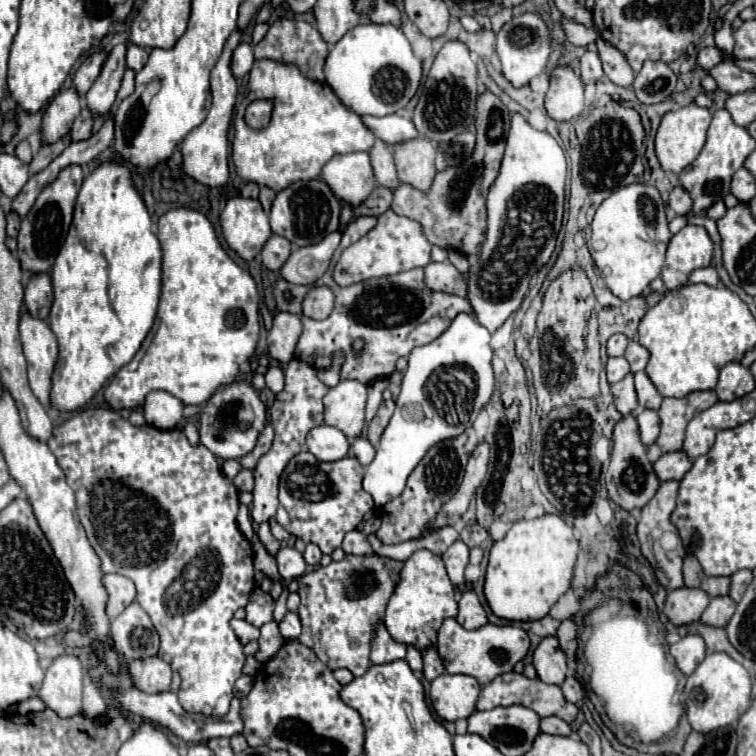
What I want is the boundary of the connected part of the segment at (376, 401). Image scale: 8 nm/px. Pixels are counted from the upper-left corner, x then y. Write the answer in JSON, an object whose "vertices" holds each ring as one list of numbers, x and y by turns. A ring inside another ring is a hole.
{"vertices":[[379,378,379,380,373,380,371,384,369,384,369,398,367,398,367,422,371,422,373,420,373,416,375,416,375,412,377,412,377,408,379,408,379,404,383,402,383,390,387,388,387,378]]}

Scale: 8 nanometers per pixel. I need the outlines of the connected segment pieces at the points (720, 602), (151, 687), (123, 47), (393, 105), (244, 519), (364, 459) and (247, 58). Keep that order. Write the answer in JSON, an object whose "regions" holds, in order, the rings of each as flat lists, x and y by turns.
{"regions":[[[717,596,709,602,707,610,701,616,701,622,721,628,721,626,727,626,733,612,735,612,735,602,729,596]],[[157,656,151,658,143,658,143,660,135,660,129,662,129,672,133,678,133,684,147,694,153,692,165,692,171,686,171,666,167,662,163,662]],[[117,44,109,58,103,64,103,70,99,74,99,78,93,82,93,86,89,88,89,92,85,94,87,106,93,112,93,118,97,116,105,116,111,112,117,90,121,86,121,78,125,72,125,52,127,52,127,44]],[[359,24,349,30,325,60,325,82,339,100,359,116,385,116,405,108,421,80,421,60,415,58,401,28,391,24]],[[239,504,239,516,237,516,239,528,245,534,247,540,253,538,253,526,251,526,251,516,249,516,249,508,245,504]],[[355,438,353,446,351,446,351,454,361,462,361,464,369,464,375,458,375,448,369,444,369,440,365,438]],[[241,42,239,46,237,46,237,50,233,52,233,62,231,62,231,68,233,68,233,74,239,78,239,76,245,76,249,70,251,70,251,66,255,61,253,48,251,48,251,44,247,44,247,42]]]}

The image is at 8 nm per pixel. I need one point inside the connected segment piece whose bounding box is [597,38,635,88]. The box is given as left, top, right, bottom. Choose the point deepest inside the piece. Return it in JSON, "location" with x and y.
{"location":[616,68]}

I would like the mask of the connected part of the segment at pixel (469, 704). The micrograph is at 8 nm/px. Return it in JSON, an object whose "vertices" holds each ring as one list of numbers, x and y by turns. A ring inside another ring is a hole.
{"vertices":[[441,674,431,682,429,698,439,718,455,722,475,712,479,692,481,684,473,676]]}

